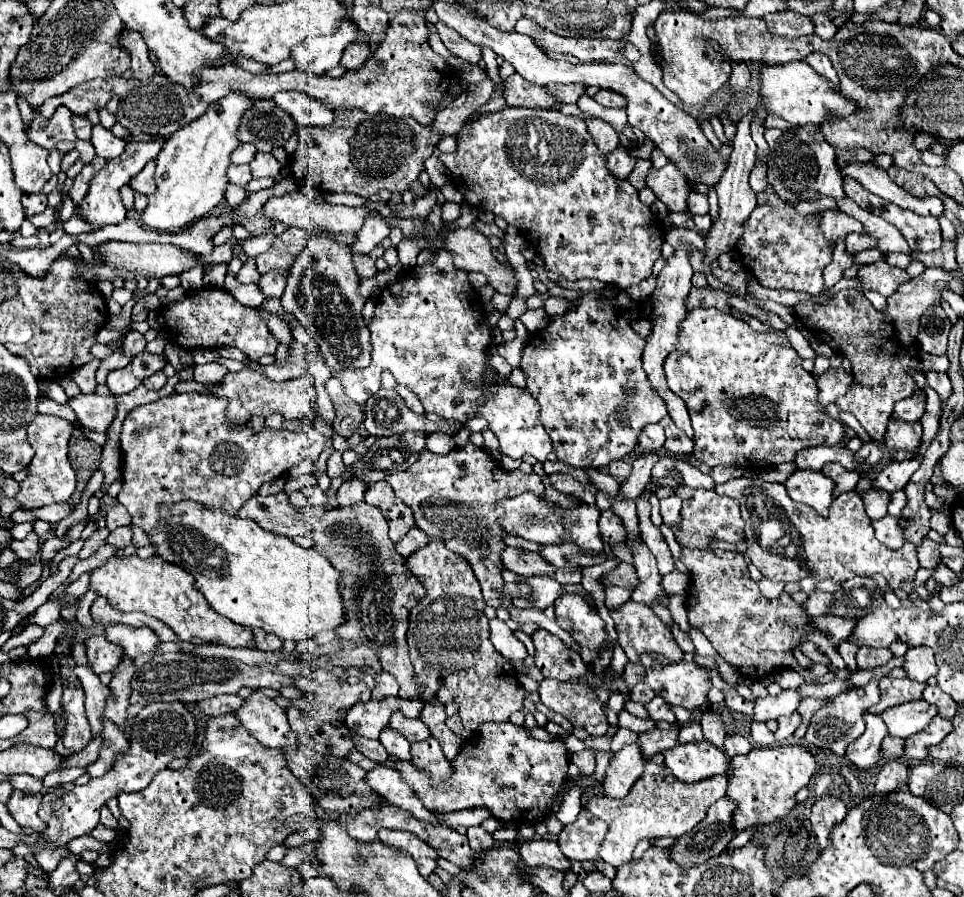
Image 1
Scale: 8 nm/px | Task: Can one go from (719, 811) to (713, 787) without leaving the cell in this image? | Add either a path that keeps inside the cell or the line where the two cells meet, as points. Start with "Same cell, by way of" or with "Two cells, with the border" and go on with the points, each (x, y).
Two cells, with the border (678, 837), (690, 833), (696, 824), (704, 820), (708, 808), (726, 795)

